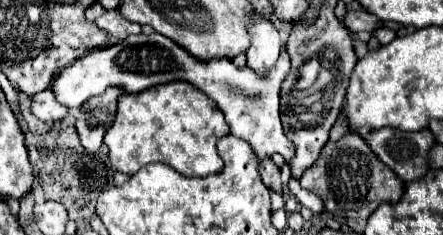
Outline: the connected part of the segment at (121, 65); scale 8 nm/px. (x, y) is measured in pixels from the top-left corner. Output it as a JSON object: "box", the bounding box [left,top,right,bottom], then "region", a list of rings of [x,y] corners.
{"box":[53,32,295,162],"region":[[[153,32],[149,36],[145,34],[129,36],[119,44],[95,50],[79,58],[79,62],[71,64],[57,76],[53,92],[55,98],[67,108],[79,108],[89,98],[103,94],[109,86],[117,86],[125,94],[137,94],[157,84],[183,80],[197,86],[217,102],[217,106],[225,114],[231,134],[247,140],[259,158],[281,154],[289,162],[291,154],[295,154],[295,144],[283,134],[283,122],[279,110],[279,90],[289,70],[291,70],[291,60],[285,46],[281,48],[277,64],[267,74],[255,74],[255,70],[251,70],[249,66],[243,68],[235,66],[233,60],[227,58],[213,58],[211,62],[197,60],[171,38]]]}

